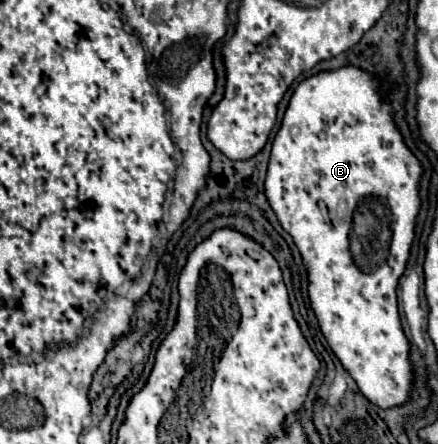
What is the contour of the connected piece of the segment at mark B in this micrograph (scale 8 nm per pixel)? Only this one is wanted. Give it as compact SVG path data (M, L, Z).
M343 66L339 70L333 72L321 72L317 76L311 76L307 80L303 80L289 102L289 108L285 112L283 124L273 140L273 150L271 150L271 160L269 160L269 168L267 168L267 178L265 178L265 194L267 200L279 220L279 224L283 226L283 230L293 238L305 266L307 266L307 280L309 280L309 300L311 300L311 308L317 316L321 334L325 336L327 344L331 346L333 354L339 358L339 362L343 364L343 368L349 372L349 376L357 382L361 394L365 394L365 398L369 398L369 402L373 402L375 406L381 408L389 408L389 406L397 406L403 404L409 398L411 392L411 384L413 384L413 366L409 362L409 342L403 334L401 322L399 322L399 310L397 310L397 280L401 278L405 264L409 260L409 250L411 250L411 242L413 242L413 228L415 226L403 226L403 224L413 224L415 216L419 212L419 180L421 180L421 164L419 160L409 152L409 148L403 142L403 136L399 134L399 130L393 124L391 118L391 104L385 102L379 94L379 80L373 78L373 74L363 72L355 66Z

